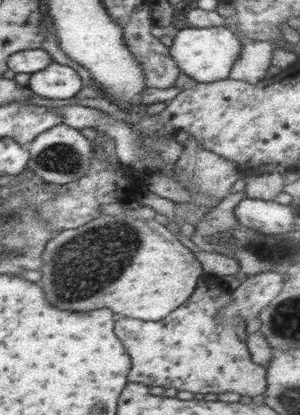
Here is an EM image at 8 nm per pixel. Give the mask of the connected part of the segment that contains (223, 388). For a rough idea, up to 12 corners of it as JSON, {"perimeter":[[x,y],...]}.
{"perimeter":[[203,281],[169,319],[119,319],[129,381],[266,392],[232,292]]}

